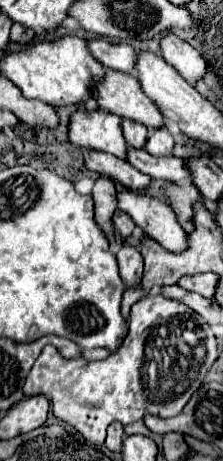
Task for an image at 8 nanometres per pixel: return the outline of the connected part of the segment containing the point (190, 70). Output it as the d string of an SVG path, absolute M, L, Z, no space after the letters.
M167 32L161 38L161 52L165 62L169 62L187 82L195 82L205 76L207 64L203 56L199 56L199 52L191 44L183 42L173 32Z

